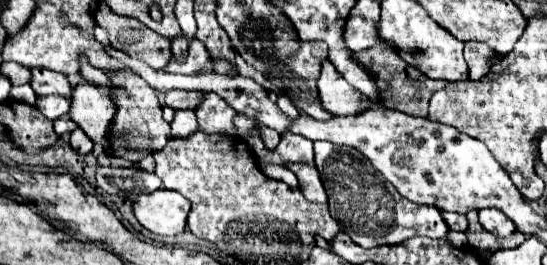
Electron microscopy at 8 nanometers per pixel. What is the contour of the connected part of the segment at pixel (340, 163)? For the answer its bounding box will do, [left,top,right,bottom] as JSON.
[313,141,449,249]

